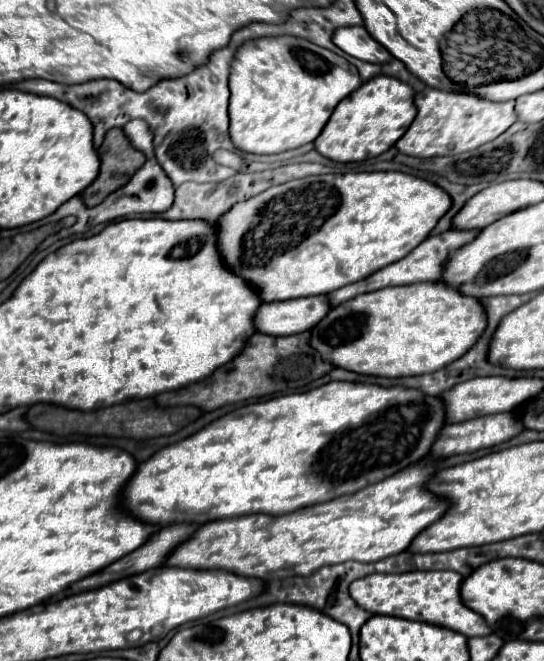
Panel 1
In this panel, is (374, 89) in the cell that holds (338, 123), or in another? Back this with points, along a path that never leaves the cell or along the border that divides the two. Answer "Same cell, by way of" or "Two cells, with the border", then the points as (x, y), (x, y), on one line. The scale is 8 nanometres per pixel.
Same cell, by way of (340, 118), (351, 107), (360, 93), (372, 86)

